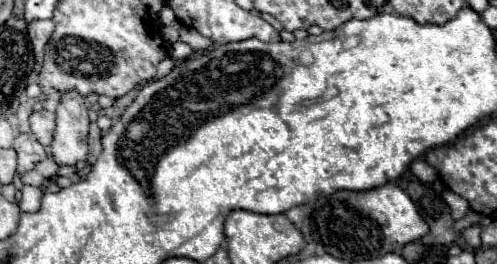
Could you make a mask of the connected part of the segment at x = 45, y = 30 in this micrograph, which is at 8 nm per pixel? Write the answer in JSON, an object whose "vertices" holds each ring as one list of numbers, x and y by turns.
{"vertices":[[34,20,32,24,28,24,28,36,30,36,30,42,34,46,36,60,42,60,44,46,50,40,52,32,54,32,54,22,52,20]]}

